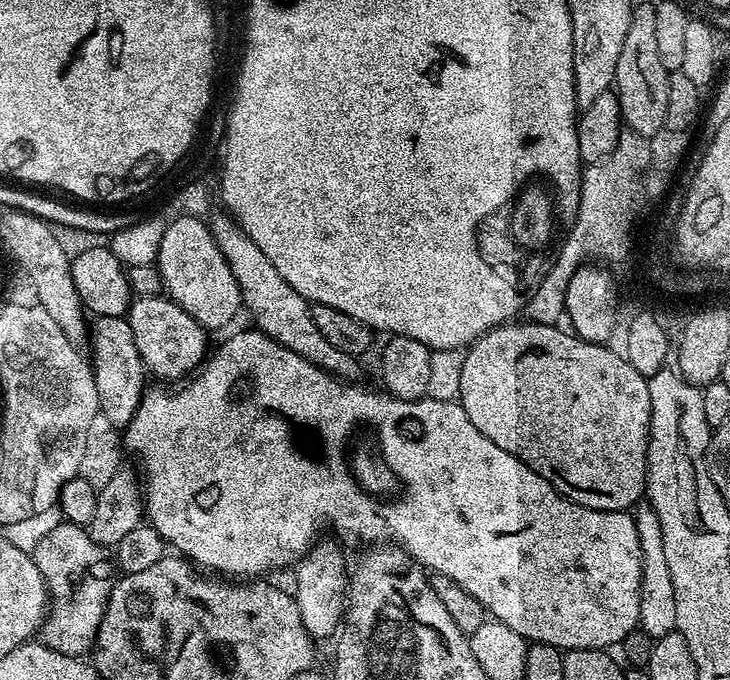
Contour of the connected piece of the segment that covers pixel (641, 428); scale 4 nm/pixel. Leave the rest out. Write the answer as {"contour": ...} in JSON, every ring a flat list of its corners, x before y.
{"contour":[[505,322,495,328,488,329,484,335,476,340,473,340,467,351,464,352,464,365,462,366,461,382,458,385,458,403,466,410,466,414,470,418,470,422,474,422,474,426,478,426,478,430,482,434,486,434,486,438,490,438,490,442,494,442,494,446,502,446,502,450,506,450,510,454,514,454,520,461,527,464,532,471,537,472,542,478,546,478,546,482,554,485,558,491,564,495,568,500,573,500,576,504,581,504,587,508,593,508,599,512,623,512,625,510,632,510,641,503,642,497,646,492,646,473,648,470,648,437,652,427,652,403,650,402,650,390,648,389,648,380,642,374,638,374,638,370,634,370,634,366,628,363,623,355,620,356,616,352,611,352,608,346,604,344,592,344,588,340,582,340,575,334,569,334,567,331,559,332,559,327,551,324,539,324,535,322,525,322,526,324,512,324,516,322]]}

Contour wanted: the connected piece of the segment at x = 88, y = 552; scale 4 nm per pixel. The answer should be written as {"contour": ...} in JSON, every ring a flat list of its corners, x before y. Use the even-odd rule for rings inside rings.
{"contour":[[63,522,51,530,46,538,31,552,32,561,44,576,50,597,50,611,38,629,39,643,67,656,83,657,91,653,98,634,98,626,104,617,113,581,80,580,91,568,104,560,105,549,91,539,81,525]]}

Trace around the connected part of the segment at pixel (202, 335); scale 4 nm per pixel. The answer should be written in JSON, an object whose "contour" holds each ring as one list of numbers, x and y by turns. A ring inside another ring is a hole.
{"contour":[[138,296,133,299,126,313,126,319,134,334,135,345,145,364,145,369,164,380,185,379,205,360,207,331,192,315,183,311,179,304,169,297]]}

